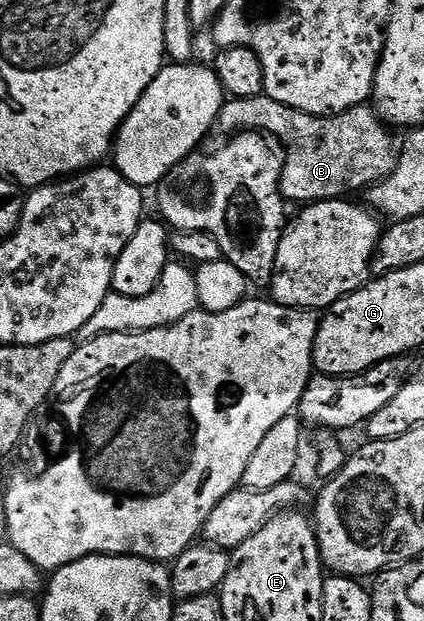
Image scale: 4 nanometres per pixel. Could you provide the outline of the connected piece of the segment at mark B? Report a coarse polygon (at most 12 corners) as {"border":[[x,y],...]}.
{"border":[[266,95],[224,104],[227,135],[262,131],[291,203],[384,181],[397,141],[374,108],[314,117]]}

